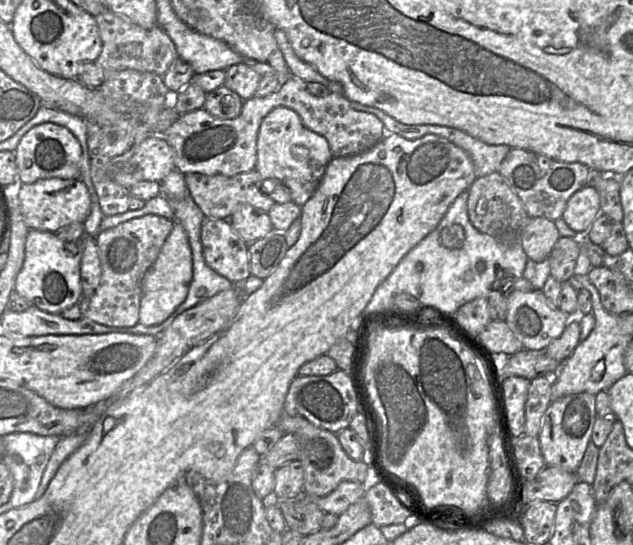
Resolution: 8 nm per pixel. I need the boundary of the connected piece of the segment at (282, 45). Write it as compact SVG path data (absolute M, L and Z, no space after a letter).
M276 29L274 35L292 77L295 77L302 83L317 82L328 87L330 81L321 75L313 66L304 62L296 55L287 34L283 30Z

